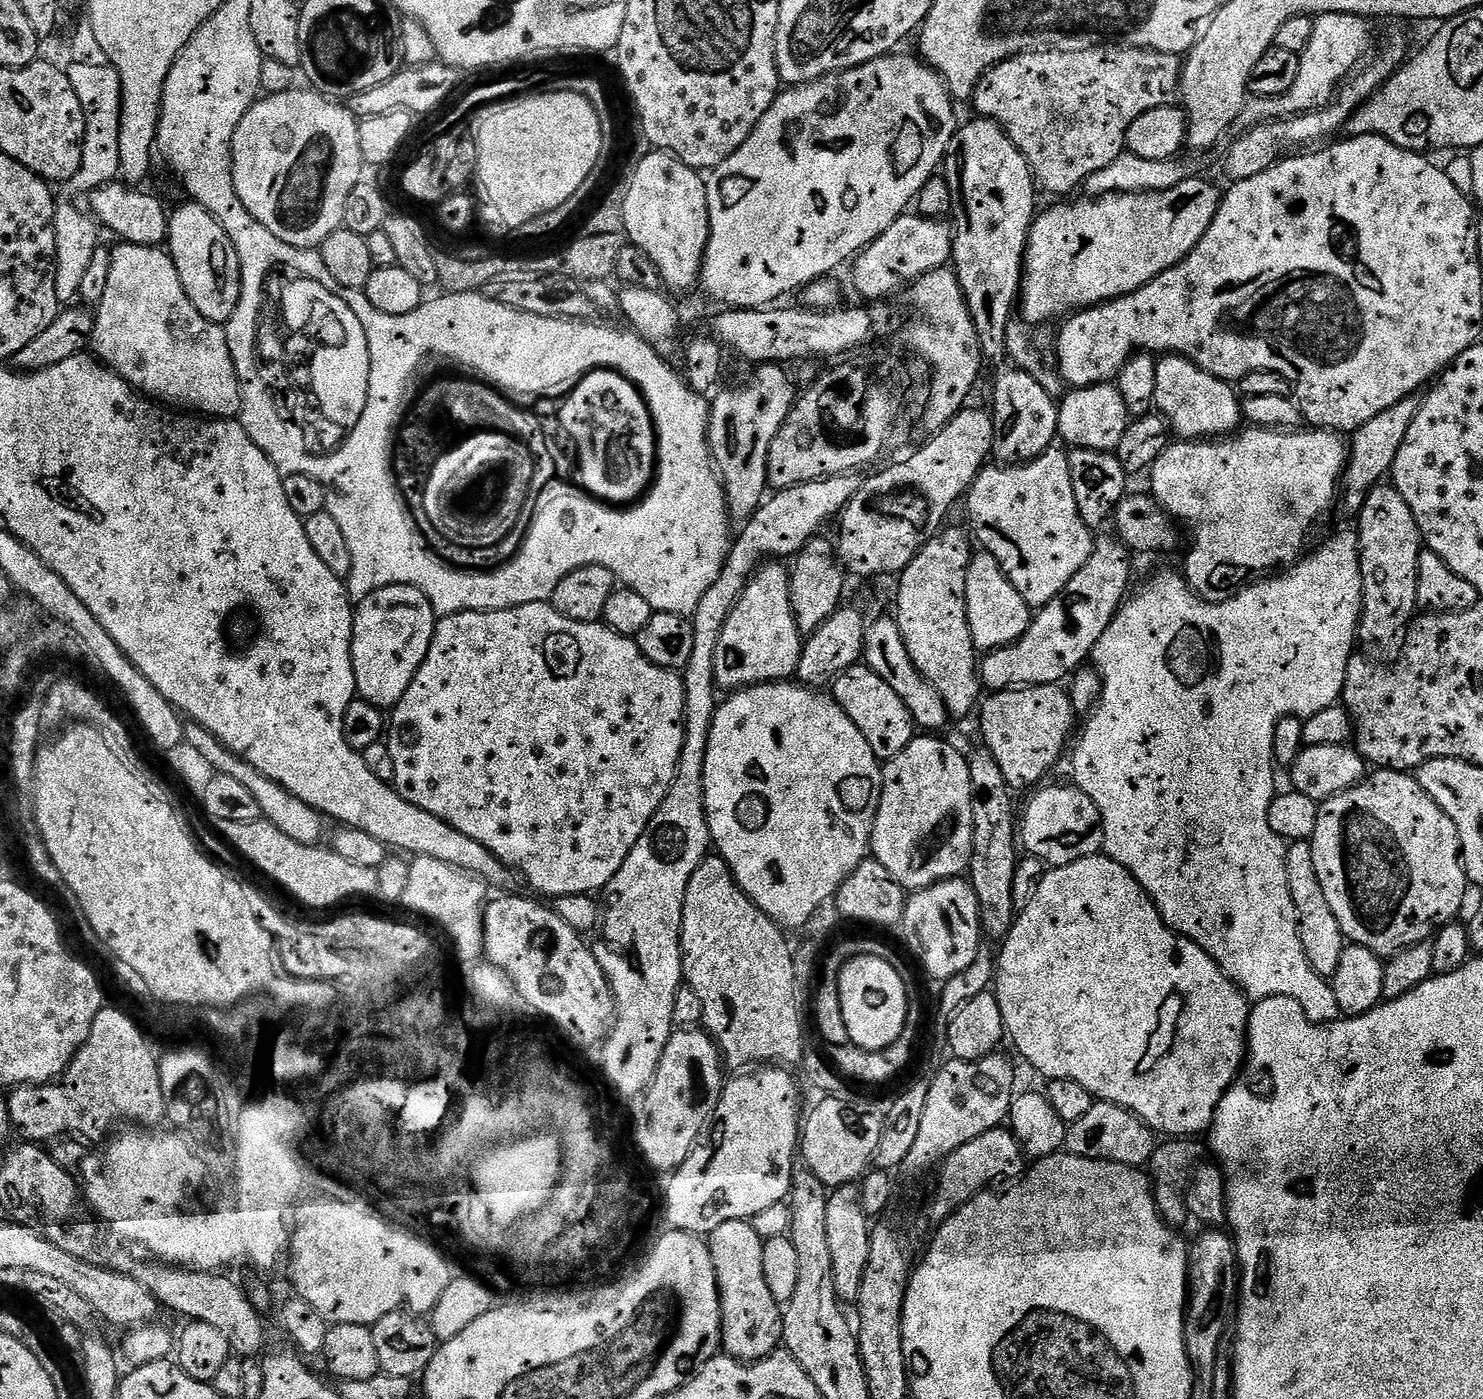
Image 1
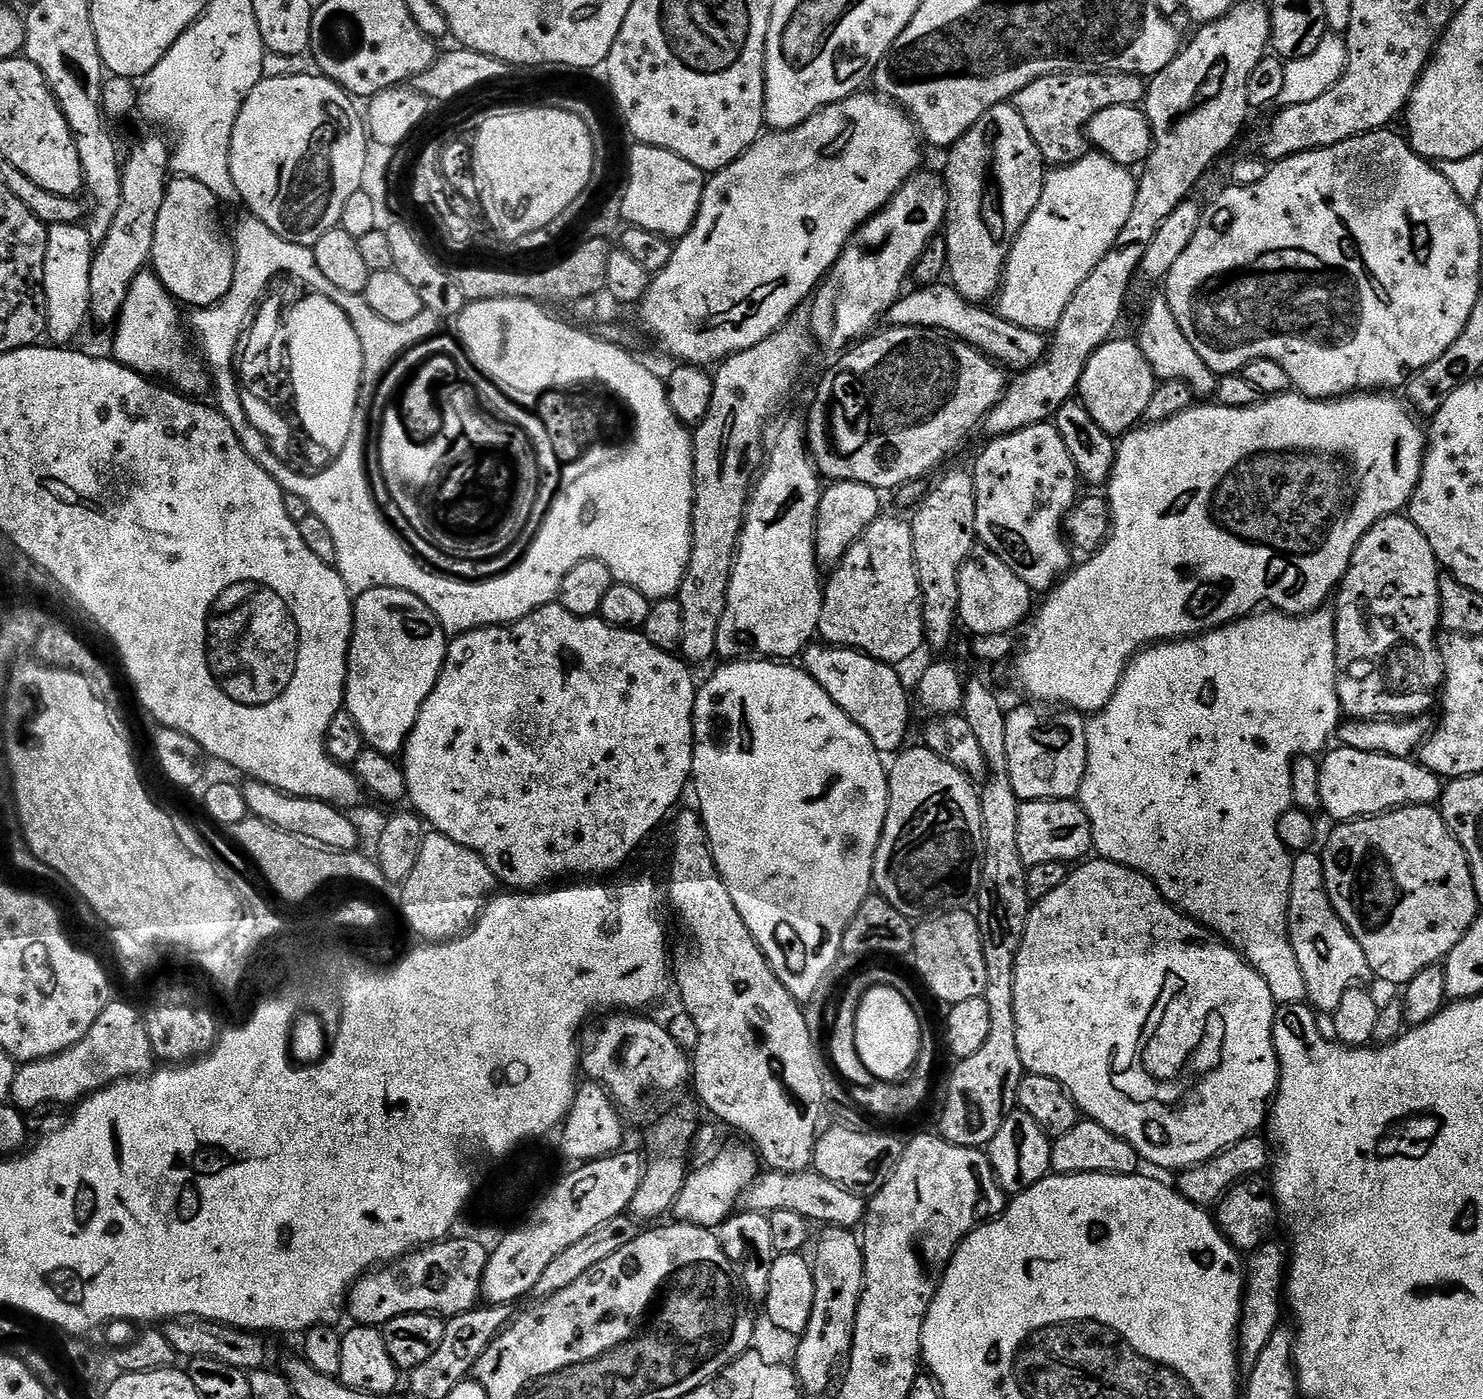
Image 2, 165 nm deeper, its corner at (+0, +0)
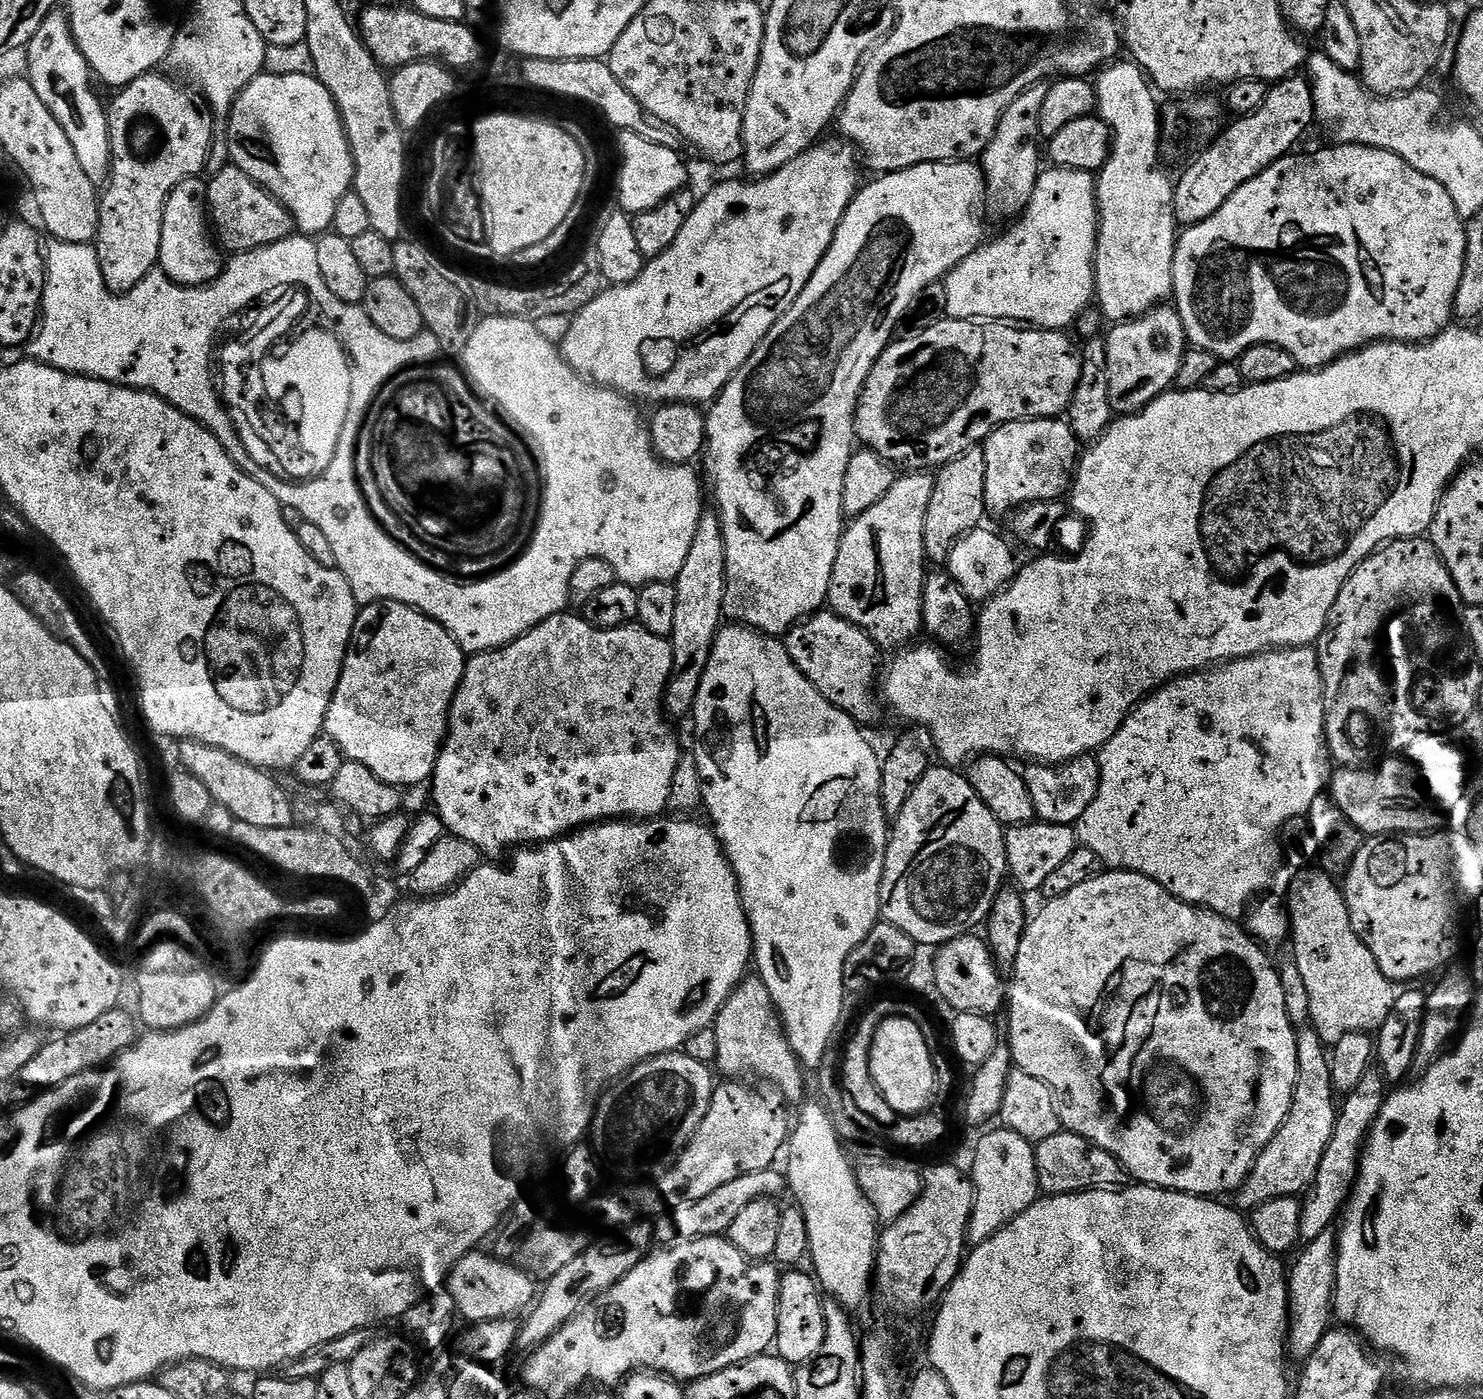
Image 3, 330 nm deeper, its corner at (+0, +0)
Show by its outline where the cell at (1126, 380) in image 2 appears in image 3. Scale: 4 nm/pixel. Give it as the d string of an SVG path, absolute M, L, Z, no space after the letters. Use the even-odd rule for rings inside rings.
M1157 306L1152 308L1145 316L1138 316L1134 320L1126 320L1115 325L1116 328L1112 333L1107 333L1104 345L1106 346L1106 378L1110 381L1110 406L1113 413L1120 416L1131 416L1134 412L1141 412L1150 402L1154 402L1165 392L1169 391L1176 383L1176 375L1178 374L1178 366L1182 366L1182 358L1186 351L1186 337L1184 327L1182 326L1182 318L1176 313L1175 307Z

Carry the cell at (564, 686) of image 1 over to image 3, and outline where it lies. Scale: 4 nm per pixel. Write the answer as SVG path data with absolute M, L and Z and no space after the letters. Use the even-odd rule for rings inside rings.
M568 615L546 618L546 622L534 626L525 636L510 642L505 648L475 653L465 663L464 677L454 694L448 715L448 735L440 747L430 781L432 800L436 803L434 811L444 824L445 833L472 843L485 857L500 858L507 848L516 850L521 846L545 844L547 840L556 840L560 836L586 828L589 824L606 820L656 818L663 813L660 811L668 808L670 782L673 781L674 770L682 755L680 744L676 741L676 732L667 724L669 721L664 710L664 691L674 666L671 639L650 634L650 630L635 622L624 628L602 630L590 626L583 615Z

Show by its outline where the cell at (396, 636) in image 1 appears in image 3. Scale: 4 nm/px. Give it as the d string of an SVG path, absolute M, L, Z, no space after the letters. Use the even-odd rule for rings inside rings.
M380 600L376 604L363 605L356 613L356 621L352 627L352 637L348 643L348 653L344 659L344 669L338 678L338 686L334 690L334 698L330 702L330 710L324 719L323 735L334 738L342 750L345 760L362 762L370 774L378 774L382 782L392 784L398 789L407 790L415 784L427 785L432 779L432 771L436 765L436 759L440 753L440 747L444 745L444 738L448 735L448 715L450 706L454 702L454 694L464 677L466 654L454 642L452 635L438 622L434 622L426 614L414 610L409 604L394 602L393 600Z

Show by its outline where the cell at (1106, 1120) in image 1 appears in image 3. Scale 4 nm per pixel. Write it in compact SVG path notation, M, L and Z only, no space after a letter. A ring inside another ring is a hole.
M1060 1131L1035 1145L1036 1169L1040 1191L1044 1196L1061 1196L1071 1192L1089 1192L1095 1188L1122 1188L1130 1177L1123 1166L1106 1150L1073 1132Z

